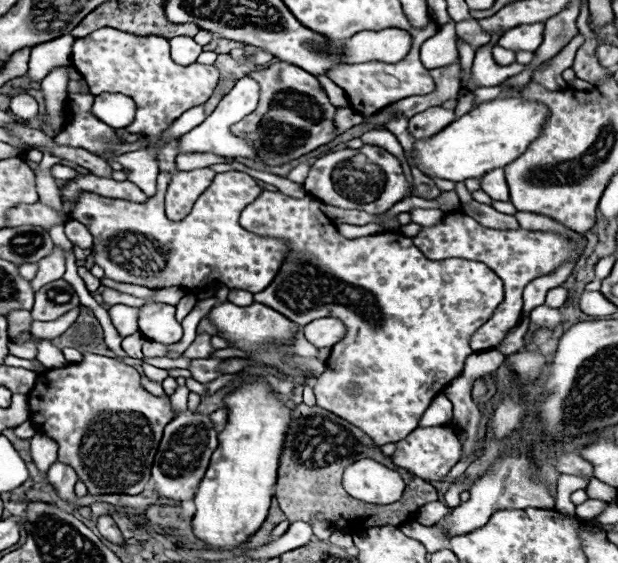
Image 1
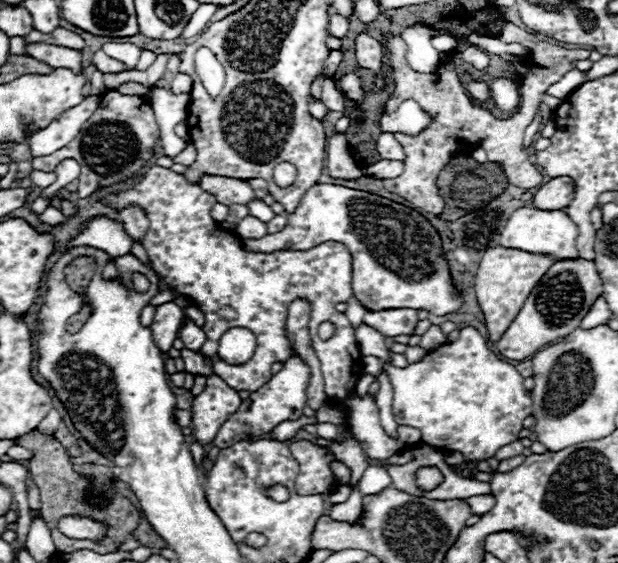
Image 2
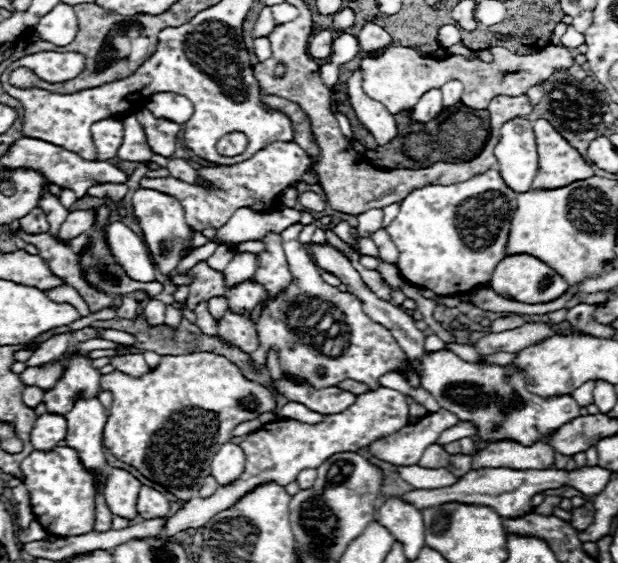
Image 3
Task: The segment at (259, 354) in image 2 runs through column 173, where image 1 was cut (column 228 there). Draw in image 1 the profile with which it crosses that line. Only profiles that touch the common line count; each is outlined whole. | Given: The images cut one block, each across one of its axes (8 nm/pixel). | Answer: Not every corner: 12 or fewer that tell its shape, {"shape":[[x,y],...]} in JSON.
{"shape":[[216,174],[191,213],[158,192],[82,192],[70,216],[116,282],[252,294],[286,262],[282,238],[238,224],[262,192]]}

